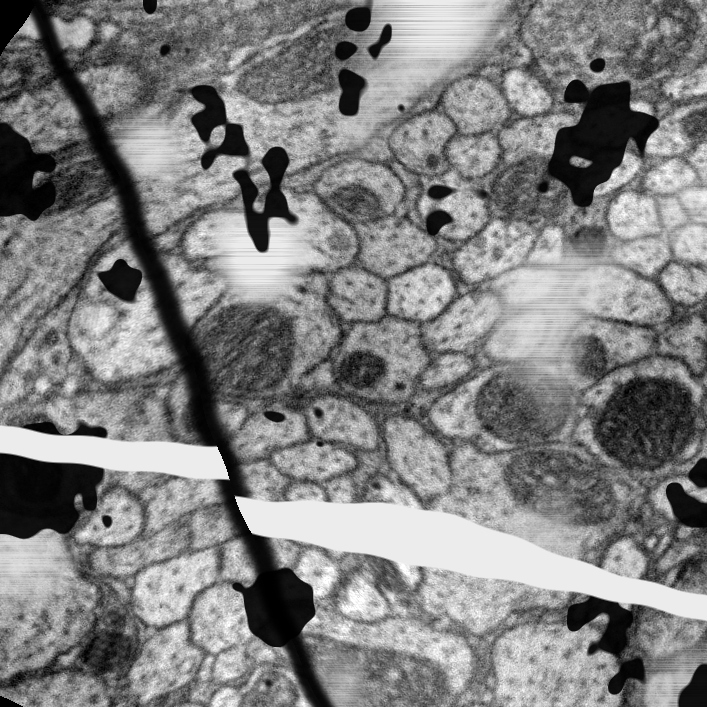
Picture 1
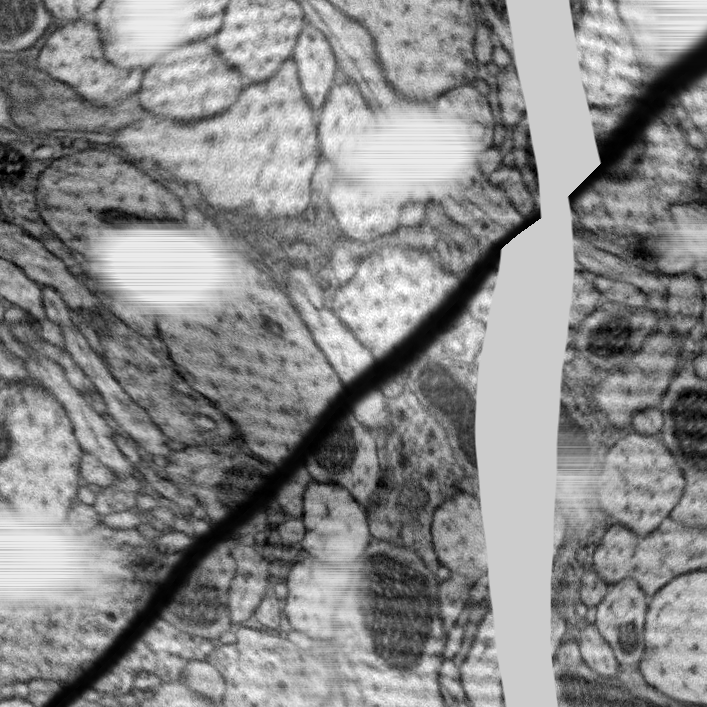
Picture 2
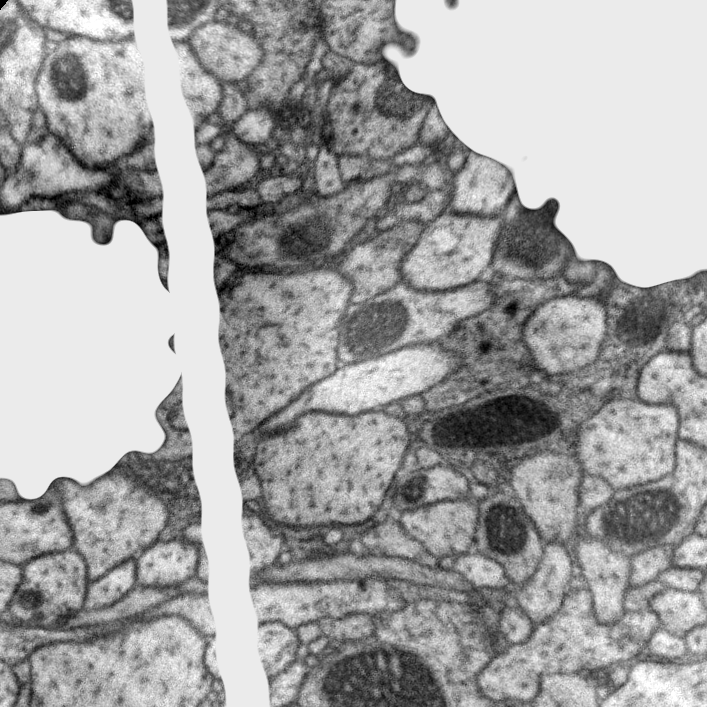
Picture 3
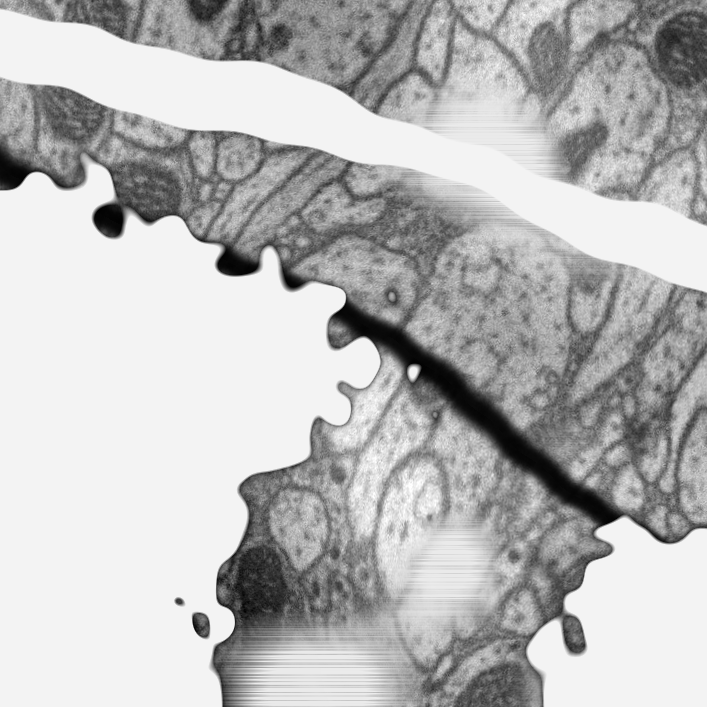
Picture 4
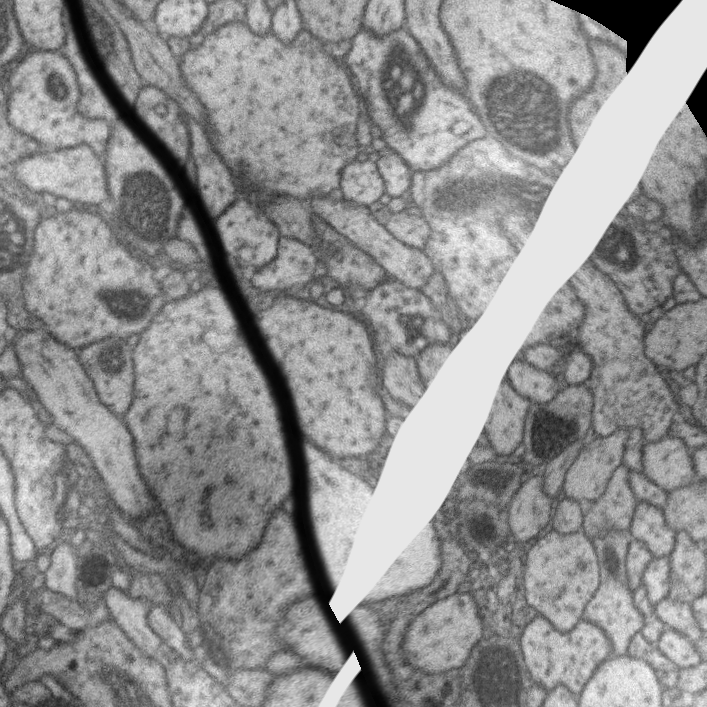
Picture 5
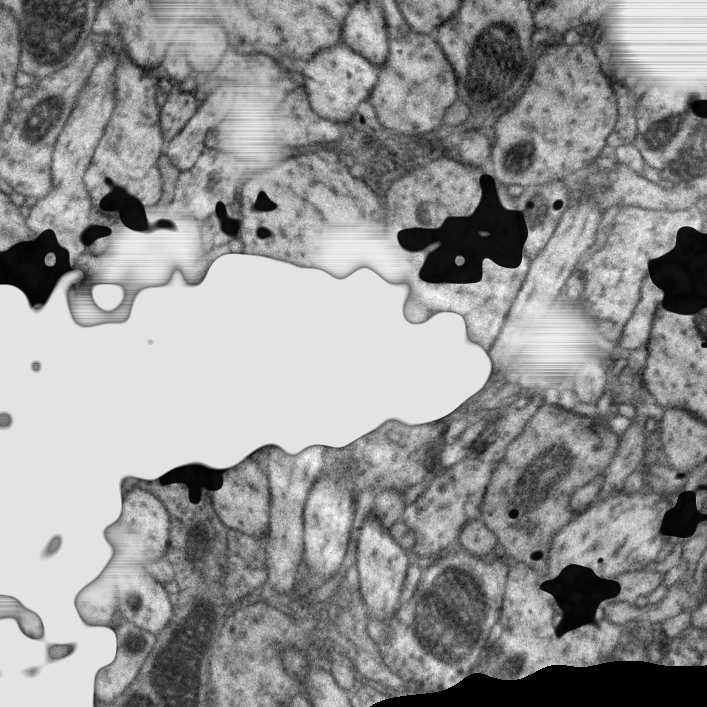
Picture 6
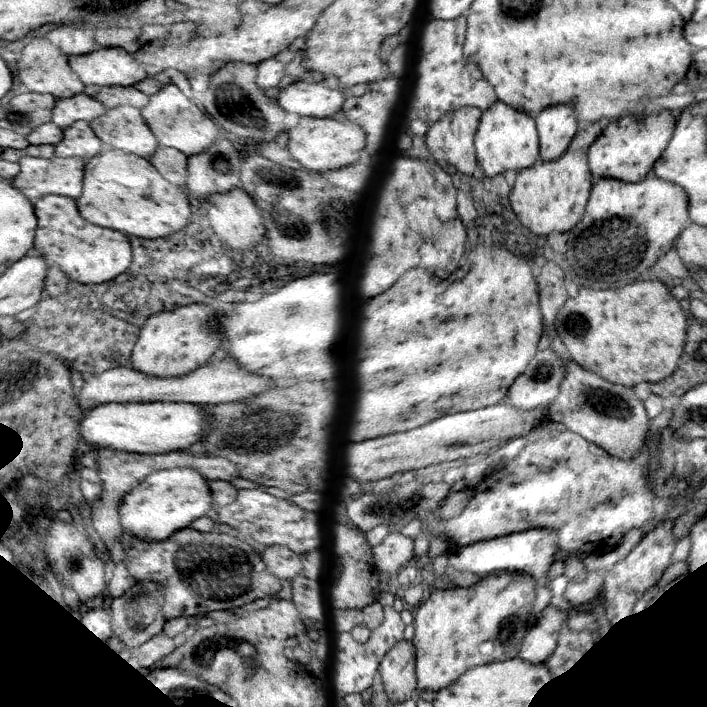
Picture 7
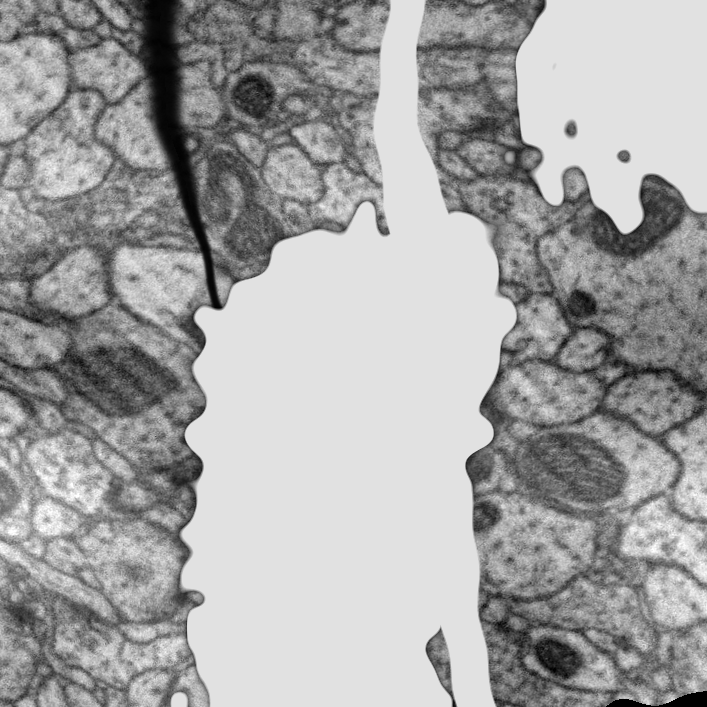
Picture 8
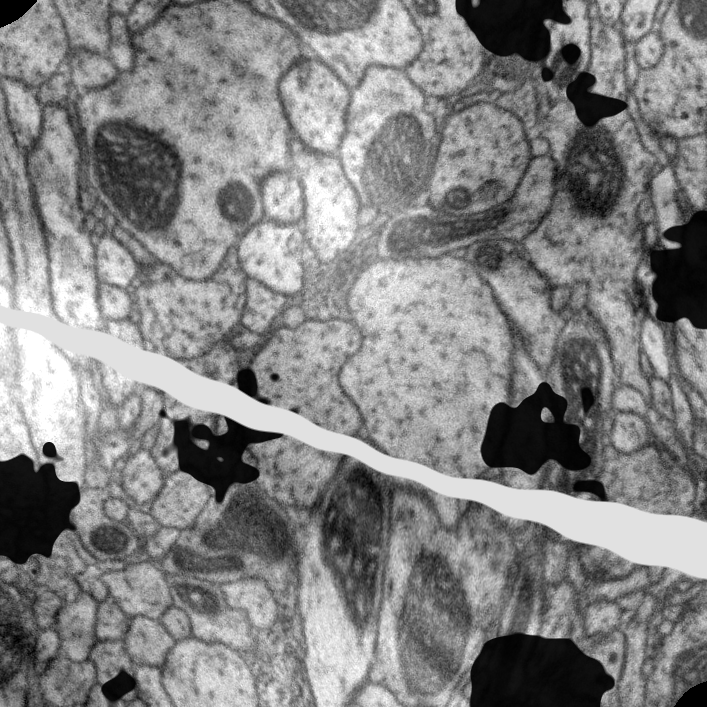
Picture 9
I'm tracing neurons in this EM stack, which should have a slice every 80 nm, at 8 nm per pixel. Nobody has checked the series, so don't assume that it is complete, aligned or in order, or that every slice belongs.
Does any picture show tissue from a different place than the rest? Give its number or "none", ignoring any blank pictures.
1

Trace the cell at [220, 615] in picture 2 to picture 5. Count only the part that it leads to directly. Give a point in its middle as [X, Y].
[124, 692]

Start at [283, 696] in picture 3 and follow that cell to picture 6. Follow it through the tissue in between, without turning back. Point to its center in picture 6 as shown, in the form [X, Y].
[174, 64]

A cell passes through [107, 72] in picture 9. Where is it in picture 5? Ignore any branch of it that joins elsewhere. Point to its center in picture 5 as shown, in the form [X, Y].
[286, 21]

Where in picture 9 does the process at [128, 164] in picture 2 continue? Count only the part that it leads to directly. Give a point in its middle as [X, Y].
[481, 165]

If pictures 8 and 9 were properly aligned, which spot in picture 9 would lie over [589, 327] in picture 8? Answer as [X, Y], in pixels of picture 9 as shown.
[252, 189]

